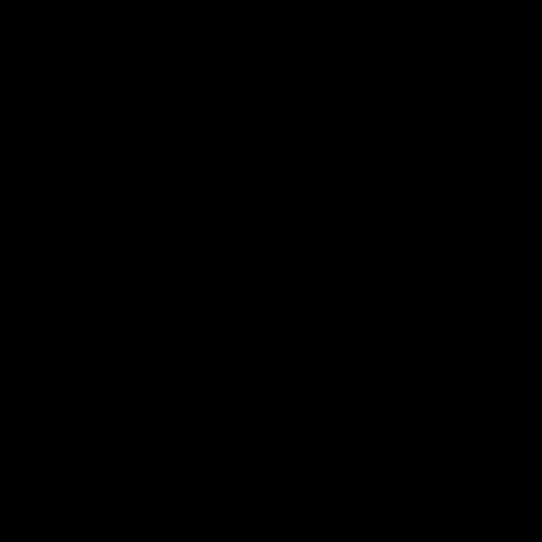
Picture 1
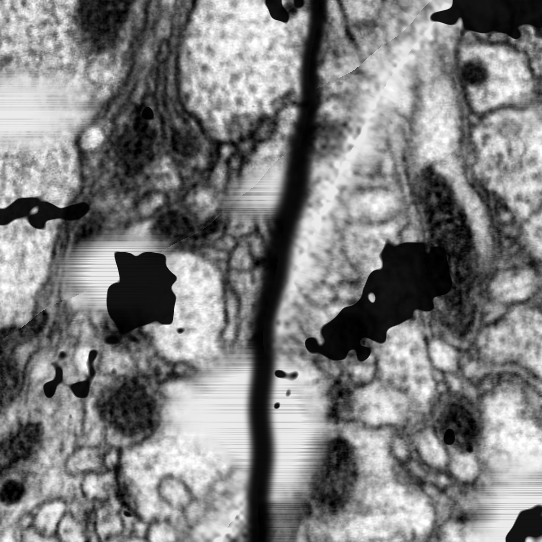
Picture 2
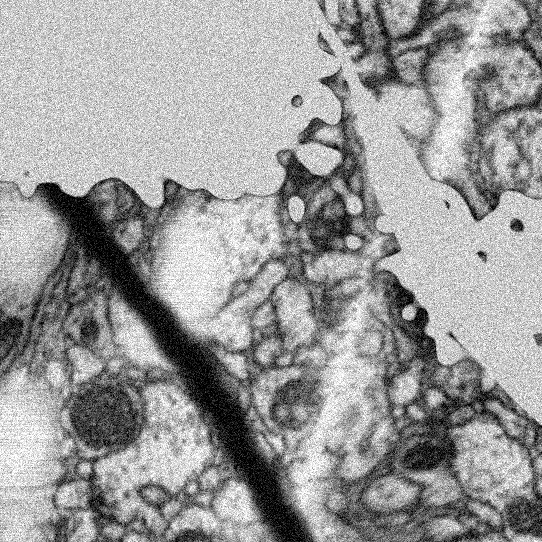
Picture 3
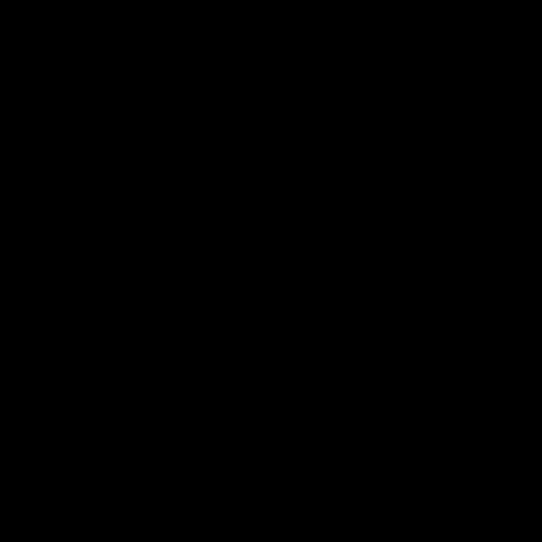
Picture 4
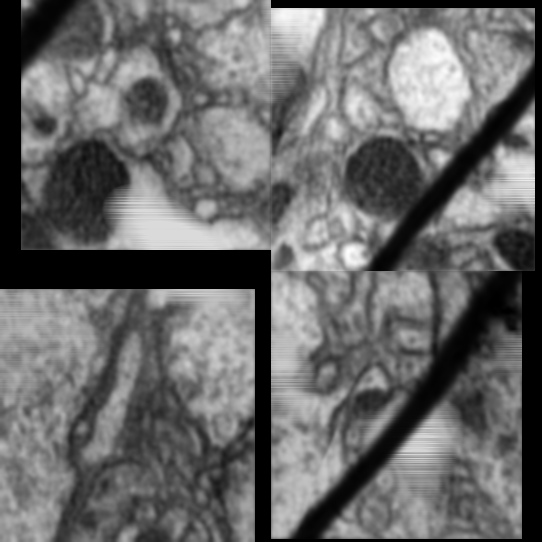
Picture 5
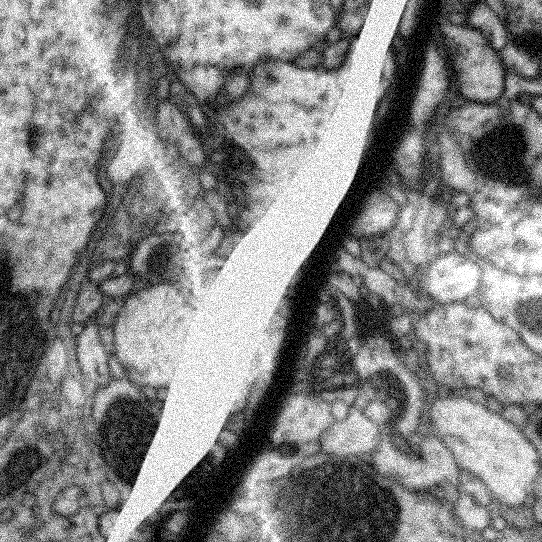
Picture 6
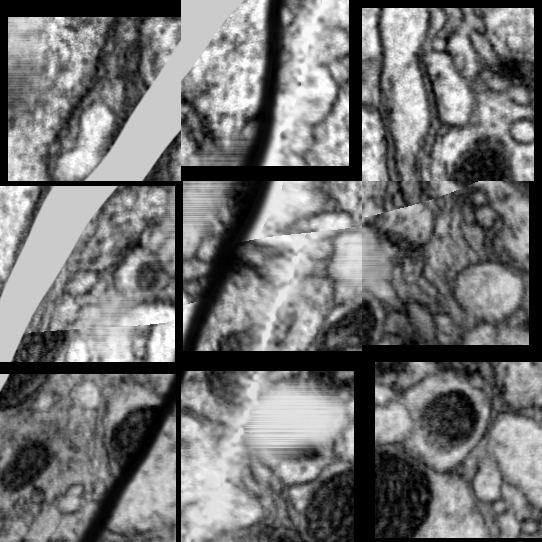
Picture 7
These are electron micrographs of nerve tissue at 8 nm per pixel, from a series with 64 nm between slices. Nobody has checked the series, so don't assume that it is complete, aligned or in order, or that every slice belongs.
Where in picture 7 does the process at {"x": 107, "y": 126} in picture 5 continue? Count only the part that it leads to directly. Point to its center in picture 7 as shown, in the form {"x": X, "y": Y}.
{"x": 385, "y": 427}

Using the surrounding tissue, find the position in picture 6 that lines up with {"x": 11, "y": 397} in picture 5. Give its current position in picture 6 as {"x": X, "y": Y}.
{"x": 43, "y": 114}

